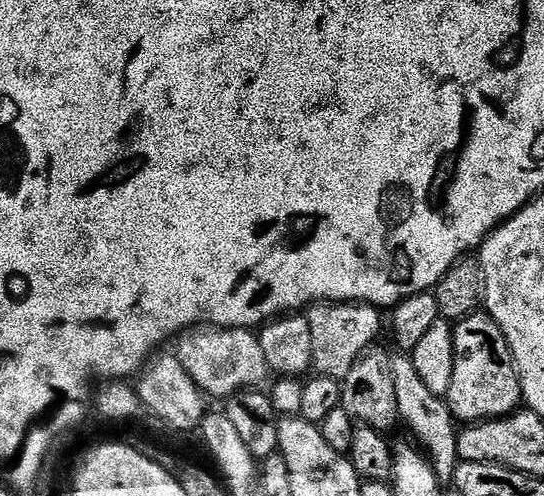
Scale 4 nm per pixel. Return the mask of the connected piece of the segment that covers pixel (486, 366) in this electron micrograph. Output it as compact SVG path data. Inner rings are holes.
M477 311L455 322L452 338L454 379L450 379L446 400L457 422L492 421L521 408L524 392L520 375L516 372L516 361L506 343L506 335L502 335L498 323L494 323L487 312Z

